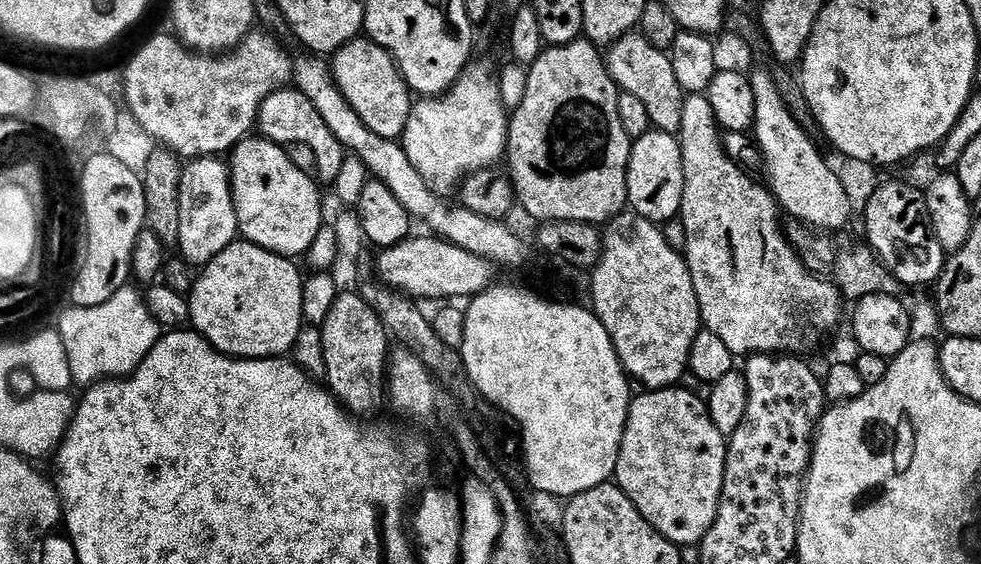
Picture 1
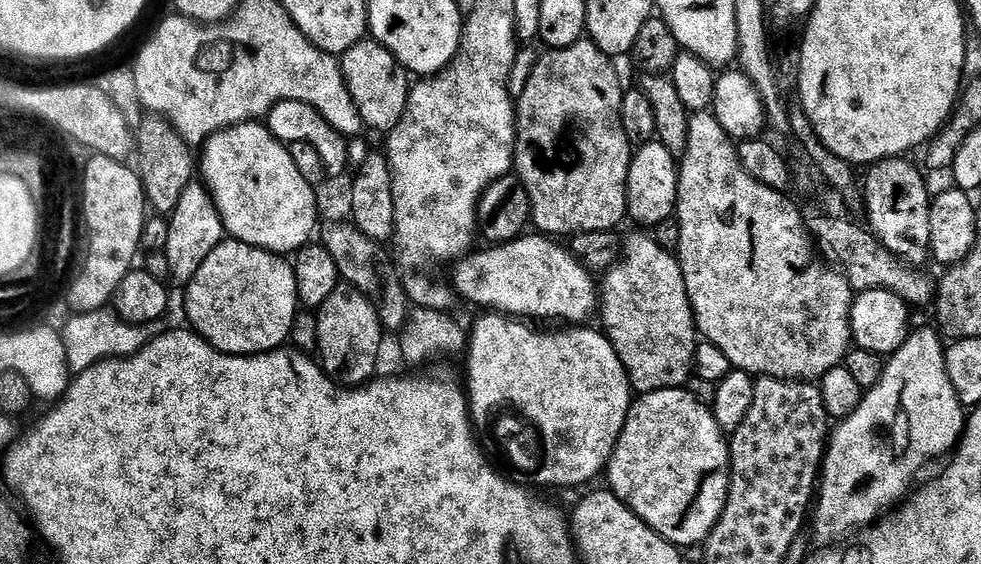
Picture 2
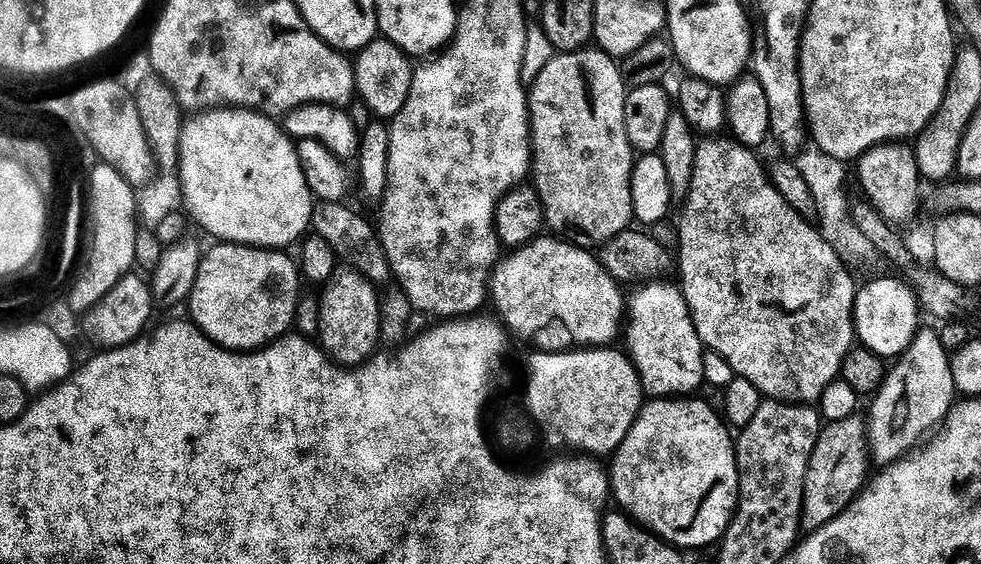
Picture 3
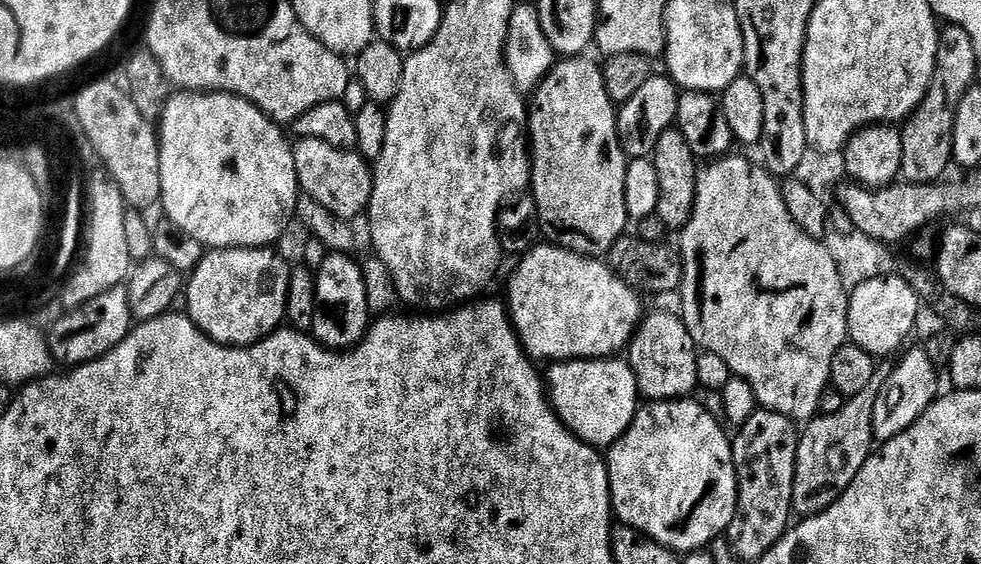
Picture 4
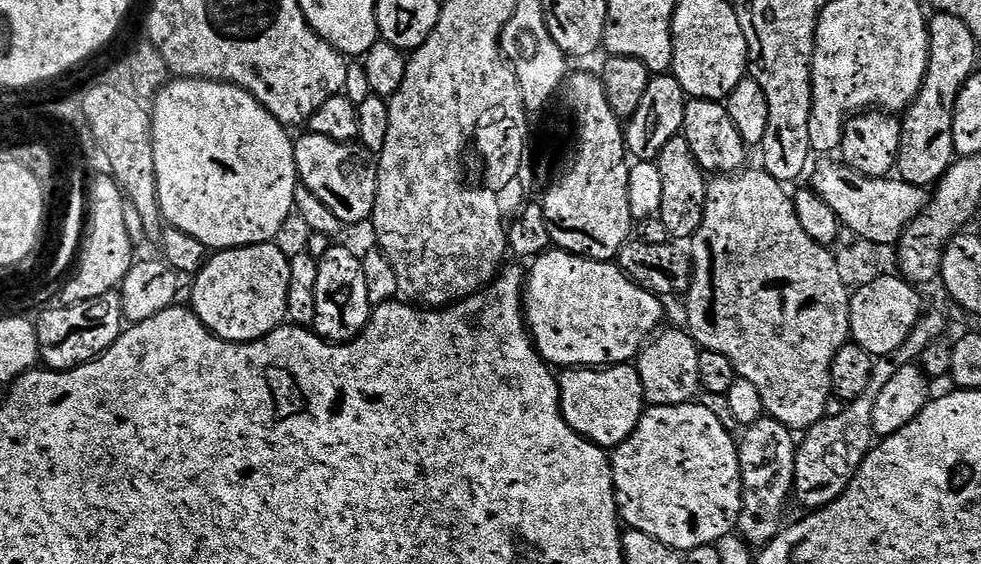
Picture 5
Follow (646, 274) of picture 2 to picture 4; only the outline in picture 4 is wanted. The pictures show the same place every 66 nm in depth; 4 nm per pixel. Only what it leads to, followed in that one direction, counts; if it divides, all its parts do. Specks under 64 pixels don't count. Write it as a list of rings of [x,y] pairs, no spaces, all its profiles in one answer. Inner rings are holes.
[[[652,312],[649,316],[647,313],[641,319],[632,343],[626,349],[626,359],[636,375],[640,395],[648,402],[691,397],[692,391],[697,391],[700,382],[696,343],[683,319],[673,312]]]

